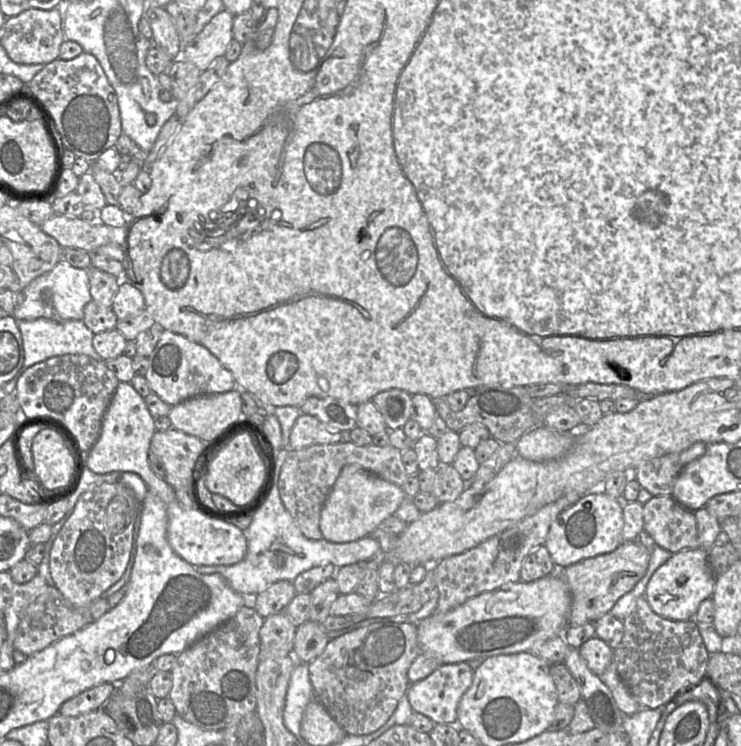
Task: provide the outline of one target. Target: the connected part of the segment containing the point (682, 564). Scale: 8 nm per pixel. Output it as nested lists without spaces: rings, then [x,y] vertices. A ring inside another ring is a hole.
[[[700,547],[684,549],[672,554],[654,572],[644,595],[655,614],[673,621],[694,619],[700,603],[712,597],[716,586],[716,575],[708,564],[707,553],[708,551]]]

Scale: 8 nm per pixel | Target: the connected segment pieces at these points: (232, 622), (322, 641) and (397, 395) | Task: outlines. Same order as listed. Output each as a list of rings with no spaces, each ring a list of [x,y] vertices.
[[[251,602],[244,604],[231,618],[226,622],[218,626],[216,629],[205,635],[194,644],[186,648],[184,651],[177,655],[177,661],[175,666],[172,668],[172,688],[169,693],[169,698],[175,706],[176,713],[188,722],[199,726],[206,730],[223,730],[233,722],[239,721],[241,718],[249,713],[256,712],[256,681],[255,675],[259,663],[260,653],[260,637],[259,632],[263,625],[264,618],[261,617]]]
[[[308,620],[296,628],[293,656],[298,662],[310,663],[323,653],[329,640],[320,623]]]
[[[389,389],[376,394],[371,401],[384,417],[388,430],[403,428],[412,414],[412,395],[404,390]]]

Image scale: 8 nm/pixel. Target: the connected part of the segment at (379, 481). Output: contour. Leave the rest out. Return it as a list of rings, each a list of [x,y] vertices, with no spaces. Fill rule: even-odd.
[[[346,465],[342,468],[321,509],[319,528],[322,537],[332,543],[352,542],[367,537],[384,520],[394,515],[405,498],[406,495],[400,486],[358,465]]]

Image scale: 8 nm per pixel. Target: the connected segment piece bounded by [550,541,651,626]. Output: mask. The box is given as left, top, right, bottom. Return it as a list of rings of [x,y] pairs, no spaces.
[[[629,541],[623,542],[607,554],[583,559],[566,568],[554,569],[550,575],[562,577],[572,597],[568,626],[594,623],[601,616],[609,613],[618,599],[631,591],[645,575],[650,556],[650,551],[643,544]]]

